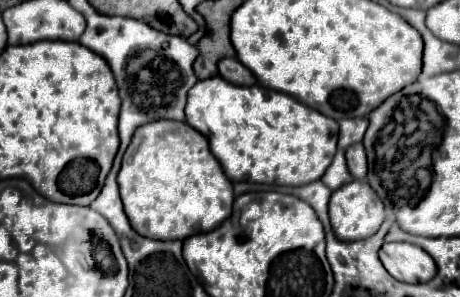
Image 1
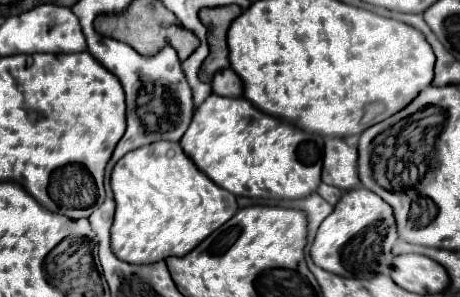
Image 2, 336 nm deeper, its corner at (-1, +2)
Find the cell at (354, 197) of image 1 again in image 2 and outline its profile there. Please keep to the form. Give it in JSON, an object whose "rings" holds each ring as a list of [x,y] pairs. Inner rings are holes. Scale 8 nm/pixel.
{"rings":[[[367,188],[347,190],[335,204],[333,212],[323,220],[311,246],[311,258],[327,272],[347,278],[371,278],[375,276],[381,256],[385,252],[385,240],[395,228],[391,206]]]}

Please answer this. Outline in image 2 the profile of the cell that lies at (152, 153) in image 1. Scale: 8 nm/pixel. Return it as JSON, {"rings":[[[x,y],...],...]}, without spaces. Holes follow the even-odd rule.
{"rings":[[[153,142],[151,146],[125,154],[113,168],[111,190],[117,202],[115,220],[111,226],[111,250],[119,260],[129,264],[151,264],[169,256],[185,256],[237,212],[235,196],[221,190],[217,184],[211,184],[211,180],[191,162],[191,158],[183,154],[177,142]]]}

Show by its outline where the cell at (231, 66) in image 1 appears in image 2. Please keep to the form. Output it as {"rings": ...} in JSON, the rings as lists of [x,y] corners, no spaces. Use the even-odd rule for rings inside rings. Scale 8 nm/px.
{"rings":[[[231,68],[217,72],[213,76],[211,86],[213,86],[213,94],[217,94],[217,96],[231,96],[231,98],[243,96],[243,82]]]}

